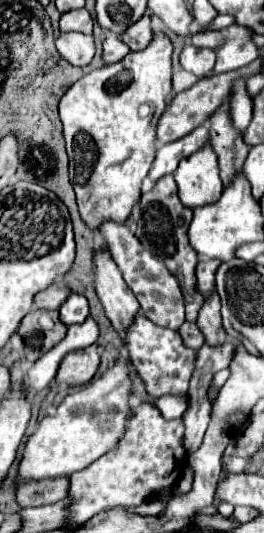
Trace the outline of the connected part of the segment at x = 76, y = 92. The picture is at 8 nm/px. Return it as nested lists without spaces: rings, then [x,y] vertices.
[[[154,31],[154,41],[144,51],[130,51],[118,63],[104,65],[76,81],[60,101],[66,151],[70,157],[70,183],[76,191],[80,217],[88,229],[98,231],[104,221],[124,223],[132,207],[140,201],[140,187],[156,155],[156,123],[172,91],[172,41]]]

